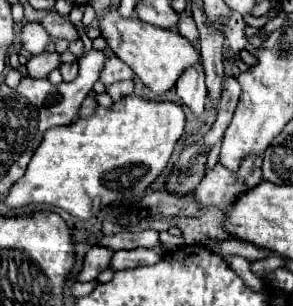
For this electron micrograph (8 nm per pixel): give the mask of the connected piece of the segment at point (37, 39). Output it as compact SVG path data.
M28 22L22 26L20 32L20 44L30 52L30 54L42 54L50 42L50 34L38 24L38 22Z

